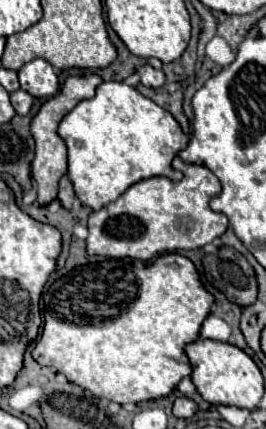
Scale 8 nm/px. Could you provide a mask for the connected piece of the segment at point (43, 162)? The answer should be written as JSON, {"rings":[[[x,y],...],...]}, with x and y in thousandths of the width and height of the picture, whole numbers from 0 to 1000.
{"rings":[[[331,172],[331,177],[263,177],[233,210],[188,228],[180,238],[165,238],[165,247],[150,252],[150,261],[120,275],[120,289],[113,289],[113,303],[120,303],[120,317],[135,326],[135,364],[128,364],[128,378],[120,378],[120,420],[135,424],[143,434],[143,471],[158,480],[188,476],[211,452],[218,452],[218,424],[226,415],[248,406],[256,396],[256,350],[248,350],[248,331],[218,317],[218,289],[226,280],[308,233],[331,233],[361,219],[361,200],[376,200],[391,186],[368,177],[368,172]]]}

